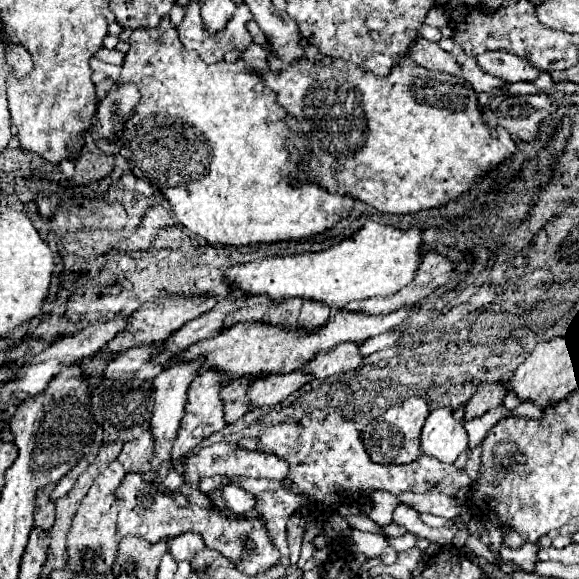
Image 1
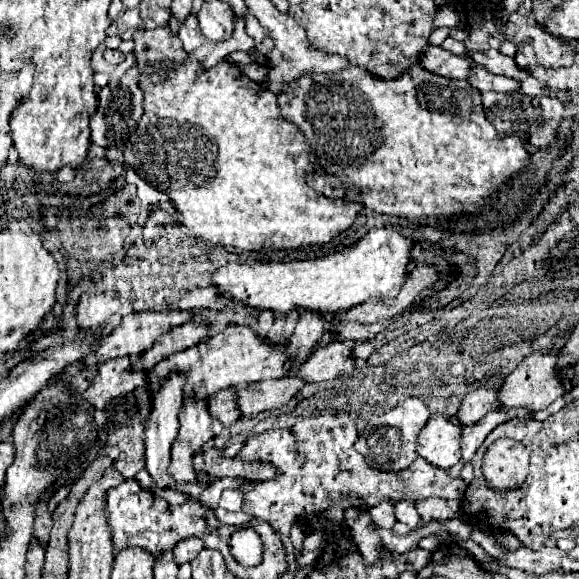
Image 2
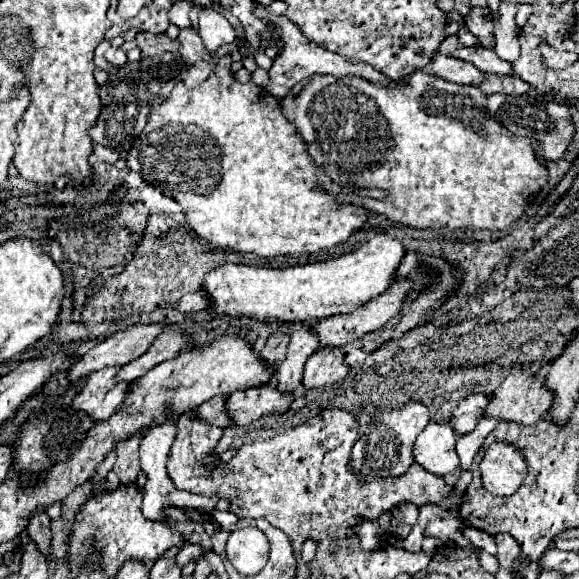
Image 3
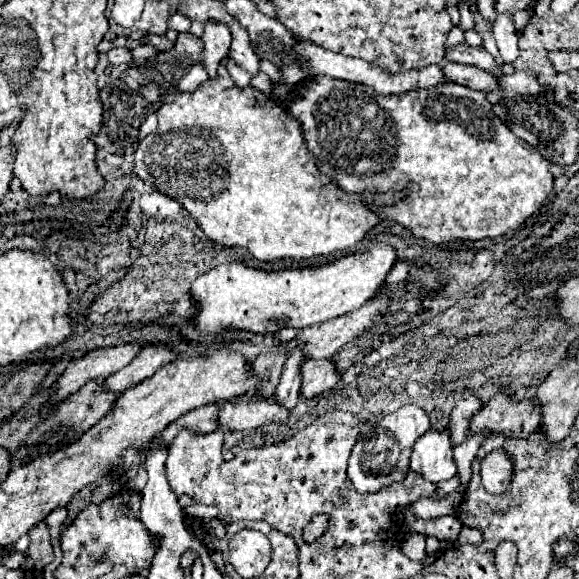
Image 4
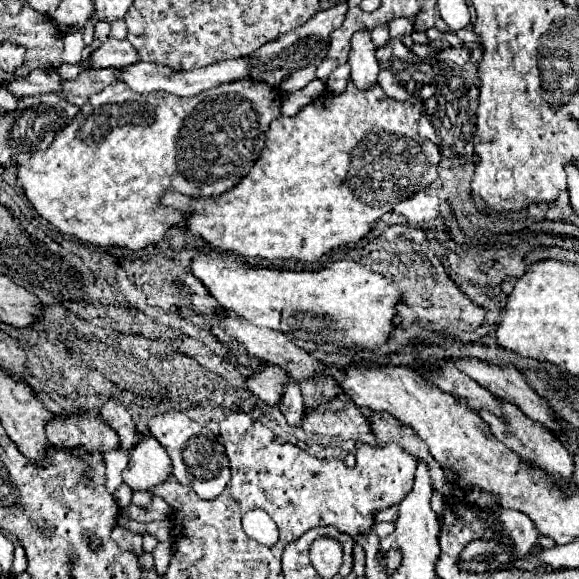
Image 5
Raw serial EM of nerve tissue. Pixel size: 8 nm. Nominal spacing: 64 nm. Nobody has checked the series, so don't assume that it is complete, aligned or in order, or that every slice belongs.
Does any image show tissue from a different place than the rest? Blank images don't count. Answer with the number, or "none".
none

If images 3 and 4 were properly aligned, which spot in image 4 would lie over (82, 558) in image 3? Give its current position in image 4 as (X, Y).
(82, 558)

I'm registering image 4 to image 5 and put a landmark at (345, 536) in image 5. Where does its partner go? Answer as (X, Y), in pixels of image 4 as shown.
(233, 536)

